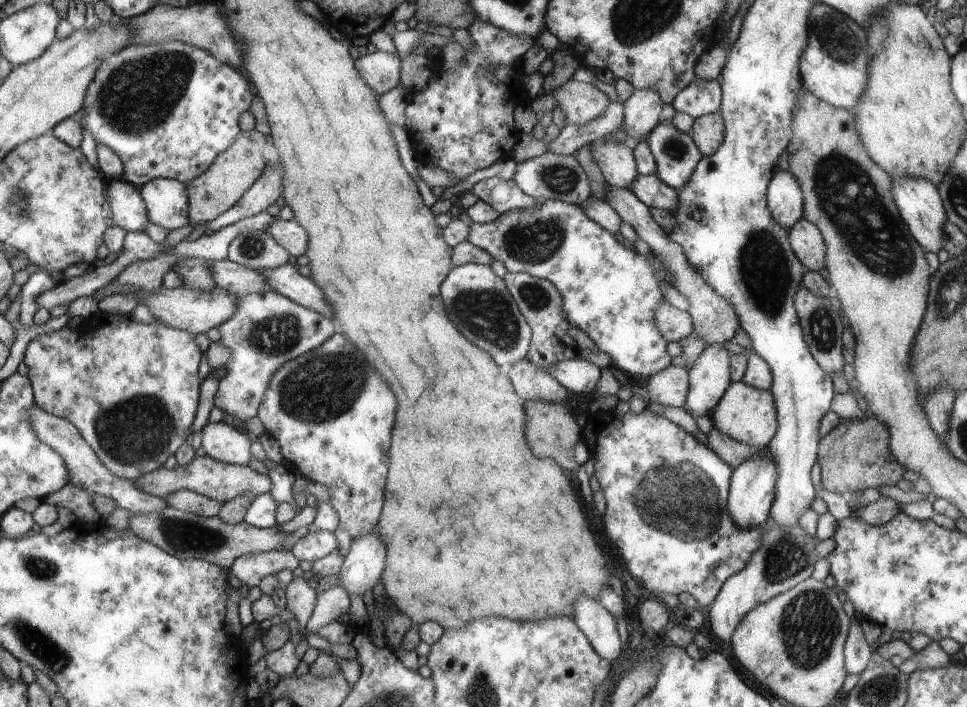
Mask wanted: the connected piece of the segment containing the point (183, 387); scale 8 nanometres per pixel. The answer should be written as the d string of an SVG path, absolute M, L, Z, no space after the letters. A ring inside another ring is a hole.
M97 313L96 318L101 320L96 328L82 328L80 330L80 327L72 329L66 325L60 330L50 333L43 334L40 332L34 340L28 342L23 362L28 367L27 376L32 381L33 396L36 398L36 404L40 408L44 408L46 412L53 413L54 416L60 416L77 425L84 434L85 440L89 442L94 452L97 453L98 460L110 472L113 472L114 476L132 481L140 480L142 476L160 468L170 458L170 454L174 454L186 442L186 436L192 432L194 414L198 410L198 390L200 390L200 380L198 380L200 350L198 350L198 346L194 342L196 334L186 332L186 330L180 328L172 328L172 326L162 324L162 322L149 324L136 322L131 316Z

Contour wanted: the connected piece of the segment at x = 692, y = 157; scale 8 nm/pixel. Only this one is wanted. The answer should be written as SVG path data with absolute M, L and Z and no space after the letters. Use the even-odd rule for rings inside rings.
M665 121L658 123L654 130L645 138L645 141L654 155L658 178L664 184L676 190L684 188L690 182L694 170L704 158L691 133L678 131L672 123L666 124Z

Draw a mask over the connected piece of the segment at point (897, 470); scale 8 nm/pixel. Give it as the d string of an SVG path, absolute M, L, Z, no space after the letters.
M870 416L866 420L840 420L840 424L822 436L818 451L818 464L821 468L822 487L830 492L848 496L848 490L864 491L868 488L896 486L902 478L905 465L894 460L891 444L888 440L886 426L878 420L878 416Z

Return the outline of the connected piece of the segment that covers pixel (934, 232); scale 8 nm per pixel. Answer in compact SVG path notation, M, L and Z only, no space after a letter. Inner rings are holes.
M892 178L893 194L897 202L897 208L909 227L914 240L921 244L926 252L937 254L945 244L945 228L949 223L948 213L945 210L944 201L941 198L940 189L929 180L918 180L917 178Z

